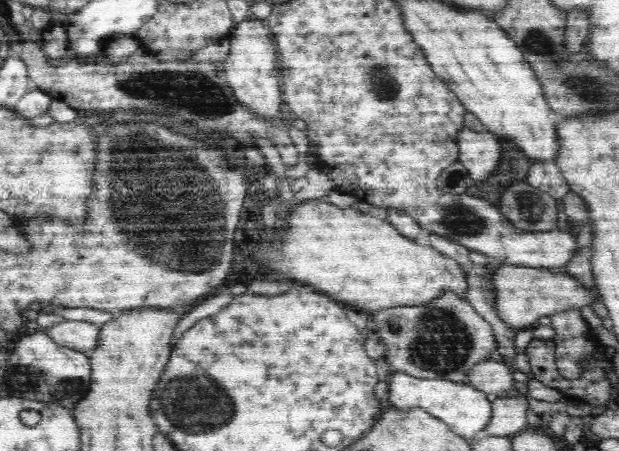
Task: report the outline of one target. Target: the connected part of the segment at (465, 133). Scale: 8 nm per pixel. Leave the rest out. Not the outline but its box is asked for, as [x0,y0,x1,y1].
[456,128,500,180]

